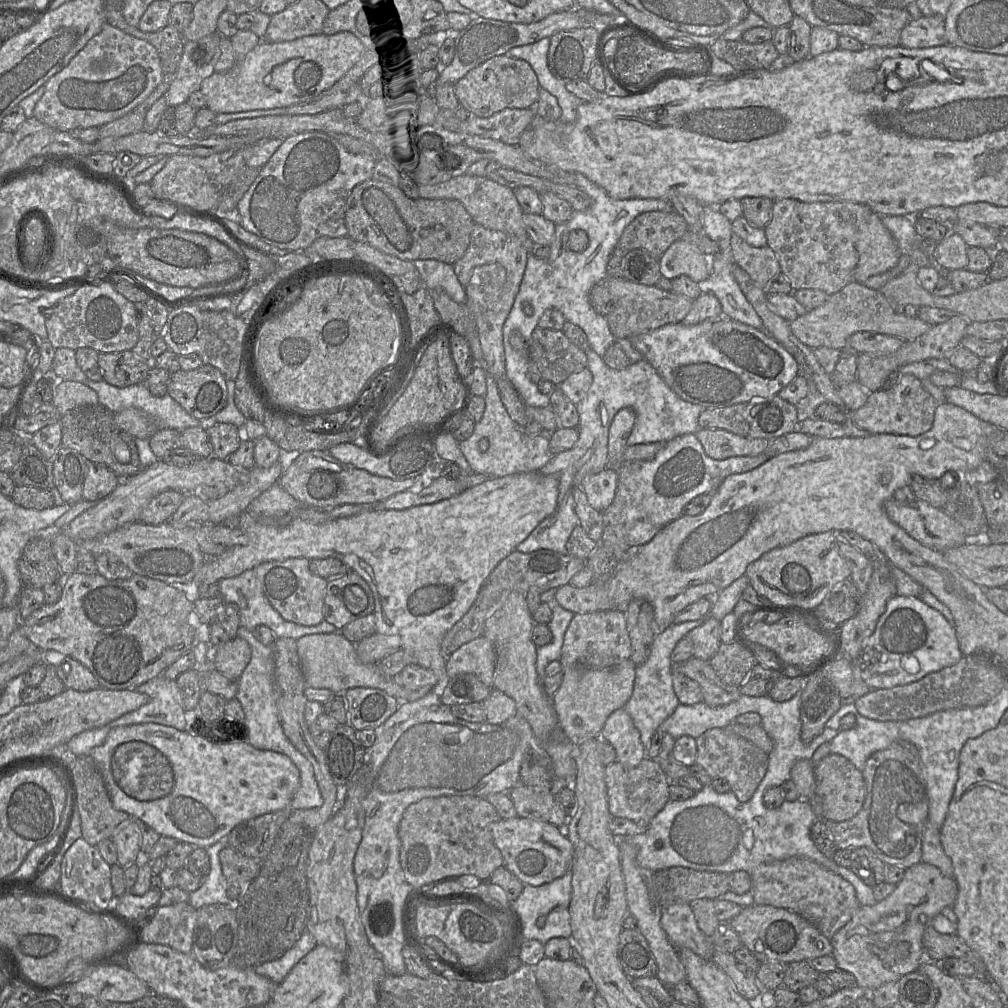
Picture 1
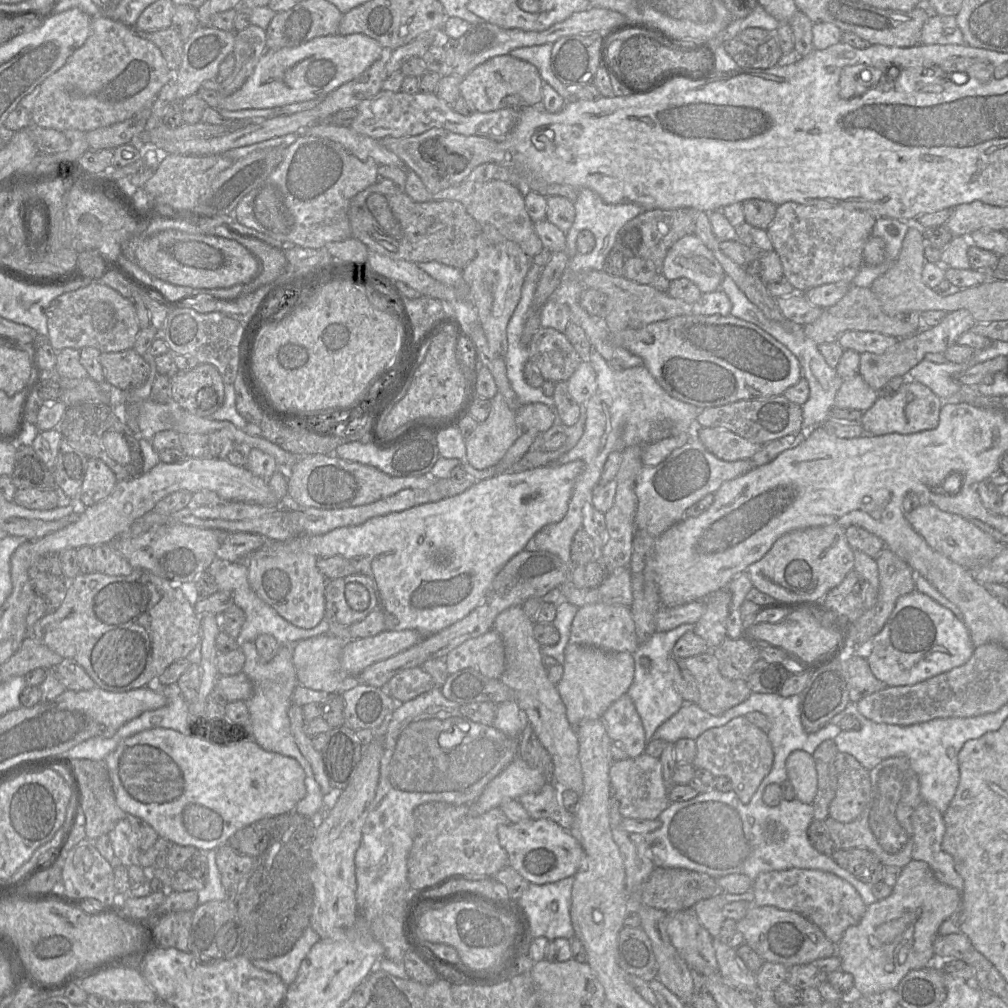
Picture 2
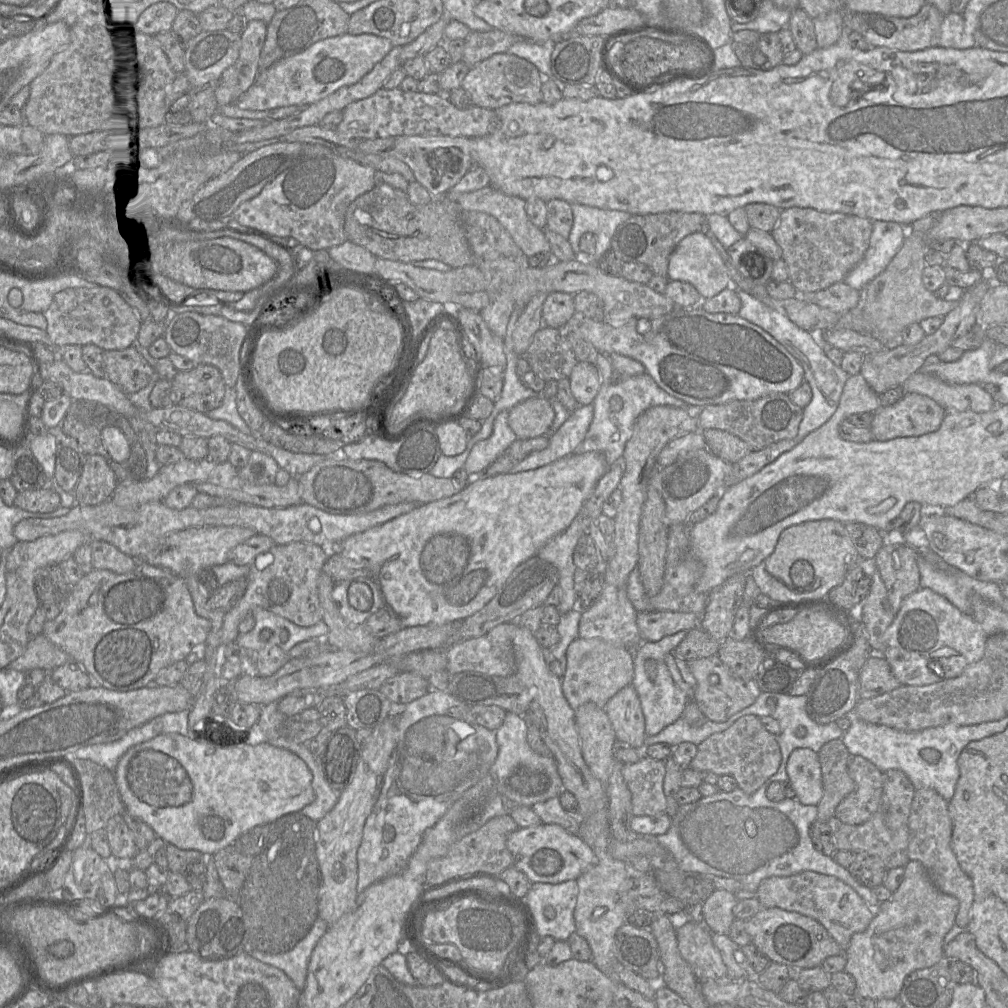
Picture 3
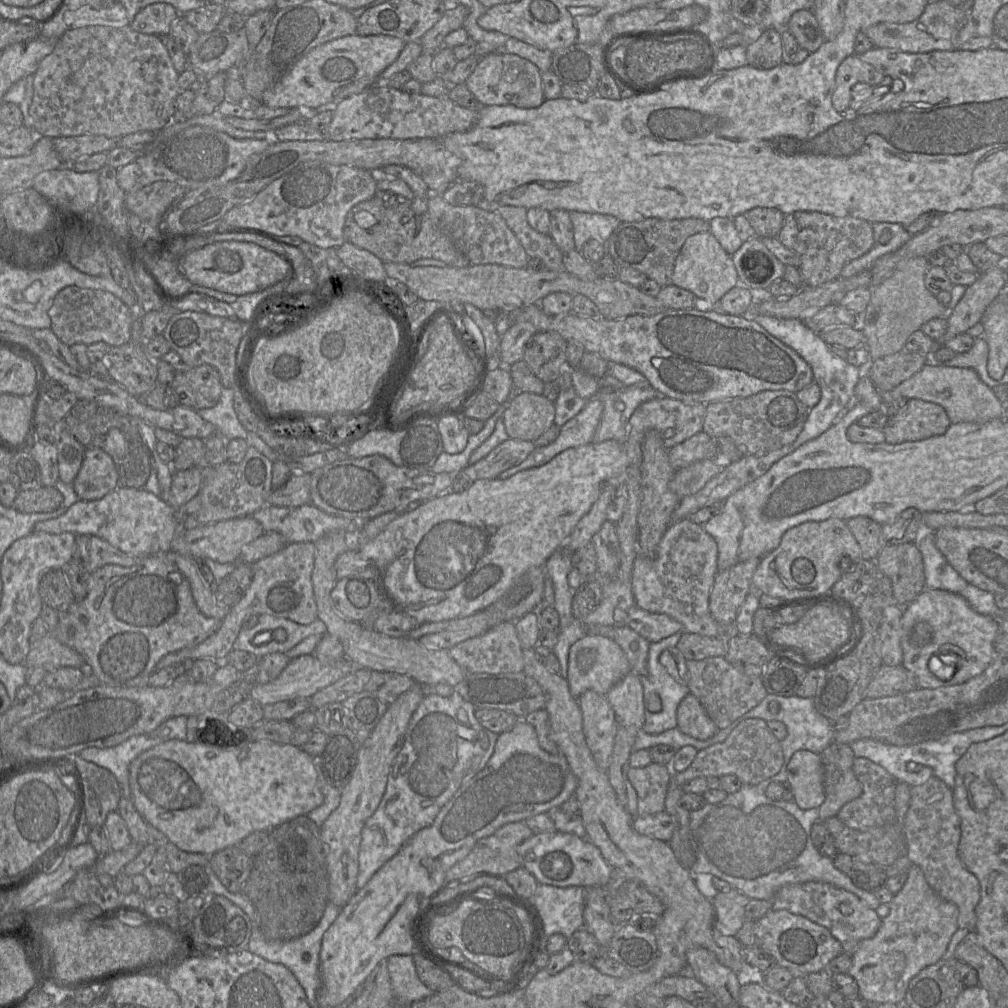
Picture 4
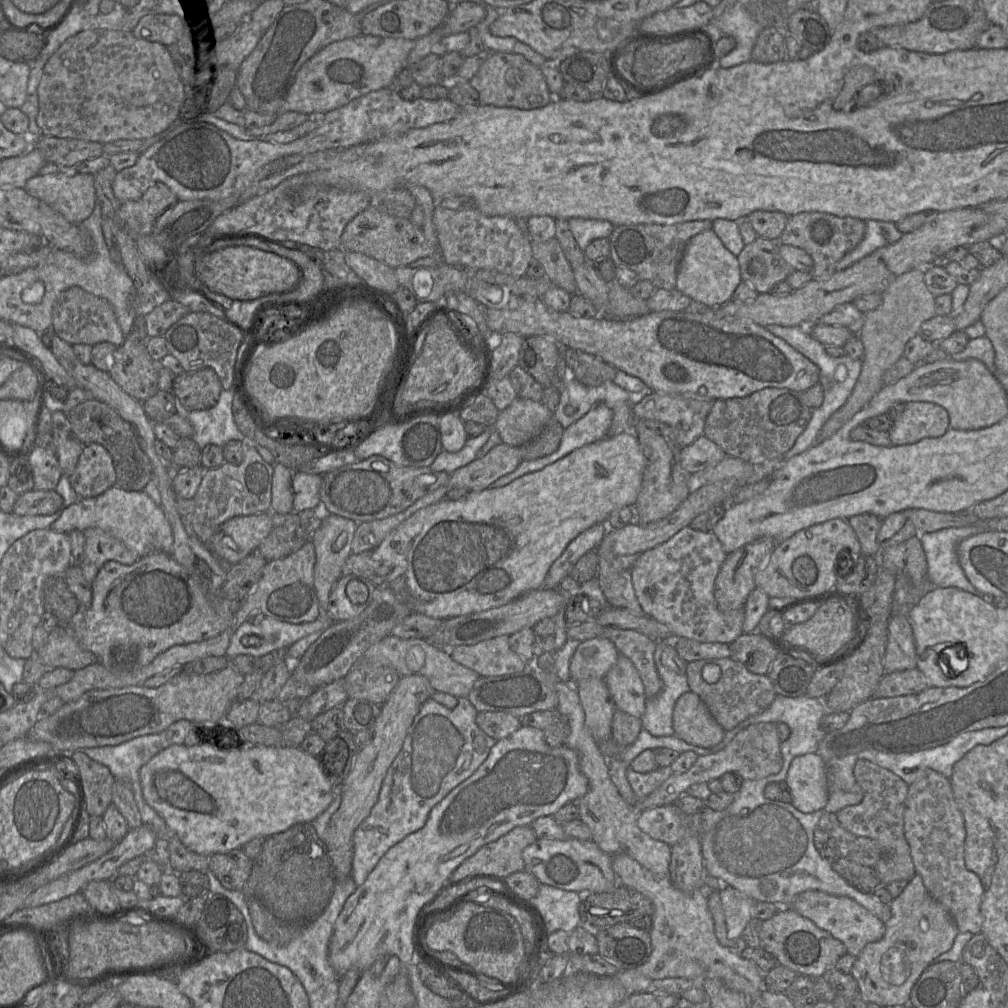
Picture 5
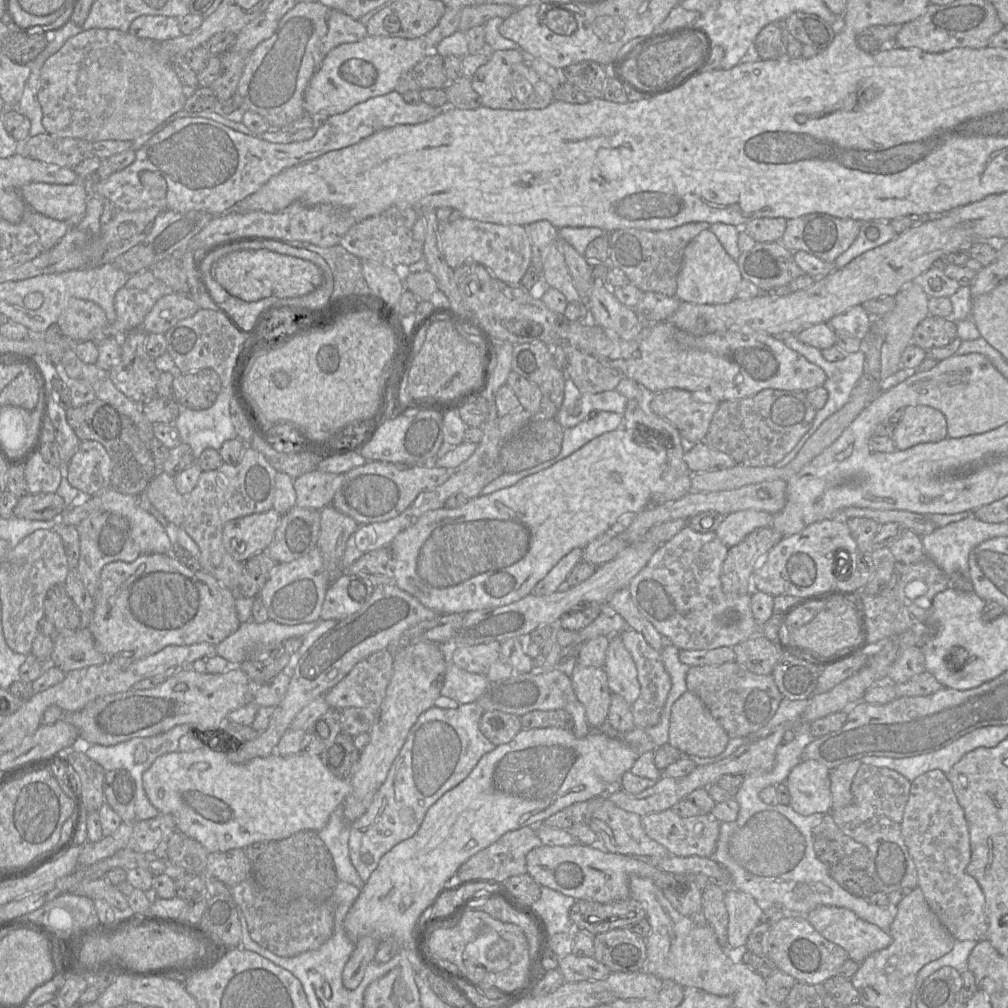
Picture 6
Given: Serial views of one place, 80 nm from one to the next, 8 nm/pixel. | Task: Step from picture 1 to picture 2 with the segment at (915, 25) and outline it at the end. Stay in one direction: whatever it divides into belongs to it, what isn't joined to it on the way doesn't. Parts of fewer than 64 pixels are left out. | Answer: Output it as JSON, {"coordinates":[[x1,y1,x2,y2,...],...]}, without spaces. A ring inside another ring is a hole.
{"coordinates":[[932,15,921,33,922,45,964,45,963,34,955,16]]}

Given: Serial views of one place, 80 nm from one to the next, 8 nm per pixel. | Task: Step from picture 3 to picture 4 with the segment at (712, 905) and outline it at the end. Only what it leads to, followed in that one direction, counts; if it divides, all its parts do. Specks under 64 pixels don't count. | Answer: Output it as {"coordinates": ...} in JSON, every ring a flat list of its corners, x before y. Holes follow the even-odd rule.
{"coordinates":[[738,890,719,891,711,900,714,926,724,936,736,936,745,919,745,907,751,898]]}

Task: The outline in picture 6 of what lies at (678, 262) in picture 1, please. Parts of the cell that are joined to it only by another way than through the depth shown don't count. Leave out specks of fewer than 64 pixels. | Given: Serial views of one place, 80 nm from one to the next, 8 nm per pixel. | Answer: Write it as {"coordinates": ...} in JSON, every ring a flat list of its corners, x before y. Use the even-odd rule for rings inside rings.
{"coordinates":[[704,230,686,246,677,277,676,297,694,304,725,304,736,298,742,276,737,262,723,248,710,230]]}

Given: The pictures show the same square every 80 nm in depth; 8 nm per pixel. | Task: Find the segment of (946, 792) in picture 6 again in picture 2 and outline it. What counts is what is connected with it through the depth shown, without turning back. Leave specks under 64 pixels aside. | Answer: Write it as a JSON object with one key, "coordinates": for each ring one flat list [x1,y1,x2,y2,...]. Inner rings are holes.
{"coordinates":[[922,801,912,813,911,823,914,836,912,859,926,862,938,881,962,893,964,880,955,870,953,857,942,847,946,829,943,813]]}

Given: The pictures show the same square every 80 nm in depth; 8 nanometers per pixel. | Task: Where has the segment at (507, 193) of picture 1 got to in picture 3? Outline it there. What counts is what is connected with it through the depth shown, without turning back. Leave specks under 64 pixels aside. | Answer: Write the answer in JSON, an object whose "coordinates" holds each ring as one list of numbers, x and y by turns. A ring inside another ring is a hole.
{"coordinates":[[491,184,479,190,462,194,447,192,440,198,455,201,461,210,484,212,495,217,521,249,524,257,529,258,541,253,551,253,551,246,544,234,544,230,538,228,530,221,526,213,526,200,522,198,507,195]]}

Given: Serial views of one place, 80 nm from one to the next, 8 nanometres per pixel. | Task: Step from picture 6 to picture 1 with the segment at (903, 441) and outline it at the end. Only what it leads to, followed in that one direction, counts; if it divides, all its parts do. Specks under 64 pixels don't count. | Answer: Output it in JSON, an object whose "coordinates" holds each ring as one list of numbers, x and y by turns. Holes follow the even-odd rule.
{"coordinates":[[905,374,893,387,869,392,866,403,850,413,850,420,868,434,918,436,931,429,938,404,918,378]]}

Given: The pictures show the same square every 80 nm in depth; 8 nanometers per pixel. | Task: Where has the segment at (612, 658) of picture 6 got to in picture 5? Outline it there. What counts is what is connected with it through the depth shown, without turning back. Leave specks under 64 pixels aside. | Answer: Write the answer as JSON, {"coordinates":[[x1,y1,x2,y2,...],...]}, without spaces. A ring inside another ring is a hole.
{"coordinates":[[620,654,604,682,616,708,641,719,646,707,645,688,632,661]]}

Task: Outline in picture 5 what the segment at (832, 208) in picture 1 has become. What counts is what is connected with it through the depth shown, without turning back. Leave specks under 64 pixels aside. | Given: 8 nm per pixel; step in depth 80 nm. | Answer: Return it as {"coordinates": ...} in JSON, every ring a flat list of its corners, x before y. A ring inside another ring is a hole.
{"coordinates":[[801,212,787,217,777,242,803,249,813,260,812,280,827,280,836,272,838,261,861,242,865,228,865,222,858,218,838,217,826,212]]}

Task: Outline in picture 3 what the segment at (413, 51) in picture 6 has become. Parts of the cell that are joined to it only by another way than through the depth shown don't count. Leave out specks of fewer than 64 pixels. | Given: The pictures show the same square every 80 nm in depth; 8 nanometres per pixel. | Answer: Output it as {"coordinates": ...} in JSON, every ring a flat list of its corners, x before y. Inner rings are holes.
{"coordinates":[[344,33,312,44,281,59,259,72,254,83,235,102,241,109,269,110,291,105,310,105,343,86,352,85,365,76,394,47,387,38,374,34]]}

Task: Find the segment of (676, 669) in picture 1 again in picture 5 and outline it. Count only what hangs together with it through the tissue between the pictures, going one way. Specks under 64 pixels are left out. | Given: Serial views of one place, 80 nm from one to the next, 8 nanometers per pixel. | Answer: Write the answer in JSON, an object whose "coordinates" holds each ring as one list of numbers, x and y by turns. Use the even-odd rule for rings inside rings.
{"coordinates":[[730,657,688,662,686,677,690,691,700,697,712,717,725,731,766,710,777,695,767,675,754,674]]}

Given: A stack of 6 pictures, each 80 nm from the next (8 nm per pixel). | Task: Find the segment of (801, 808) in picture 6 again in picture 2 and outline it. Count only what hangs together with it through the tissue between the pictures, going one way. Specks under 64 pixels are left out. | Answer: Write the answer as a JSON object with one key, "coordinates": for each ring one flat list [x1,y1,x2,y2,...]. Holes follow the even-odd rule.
{"coordinates":[[803,750,793,751,787,759,786,770,797,799,805,804,812,804,818,789,813,755]]}

